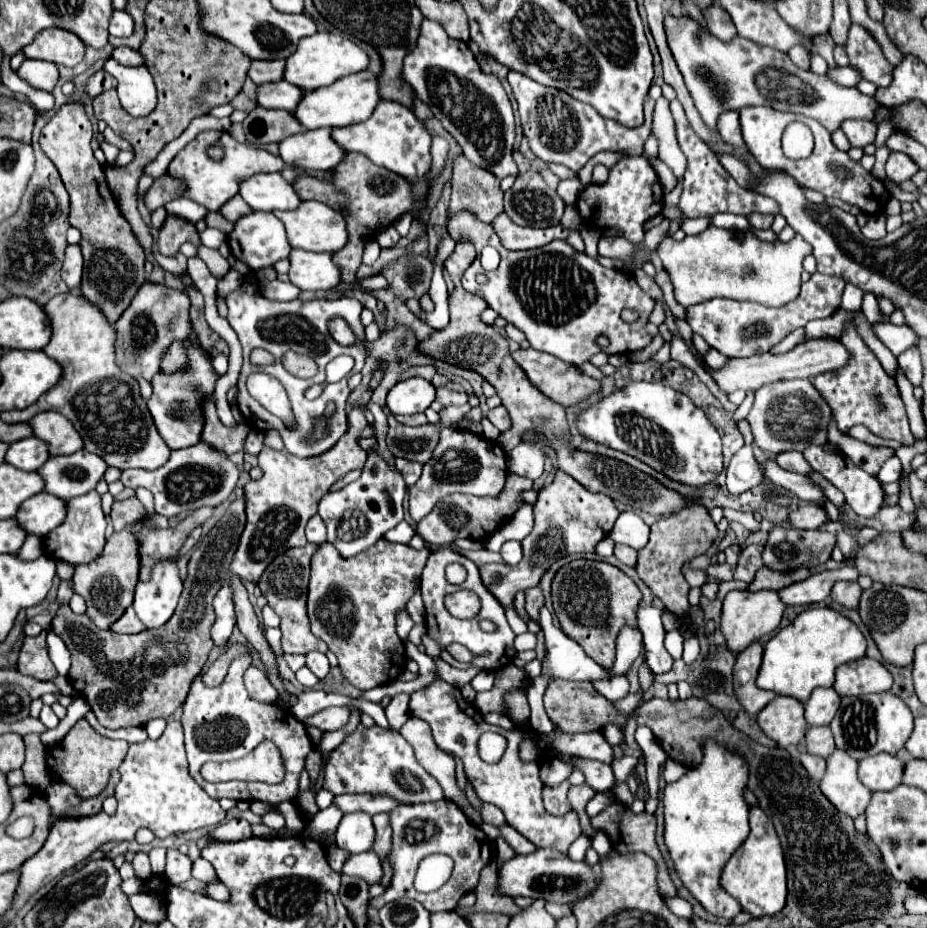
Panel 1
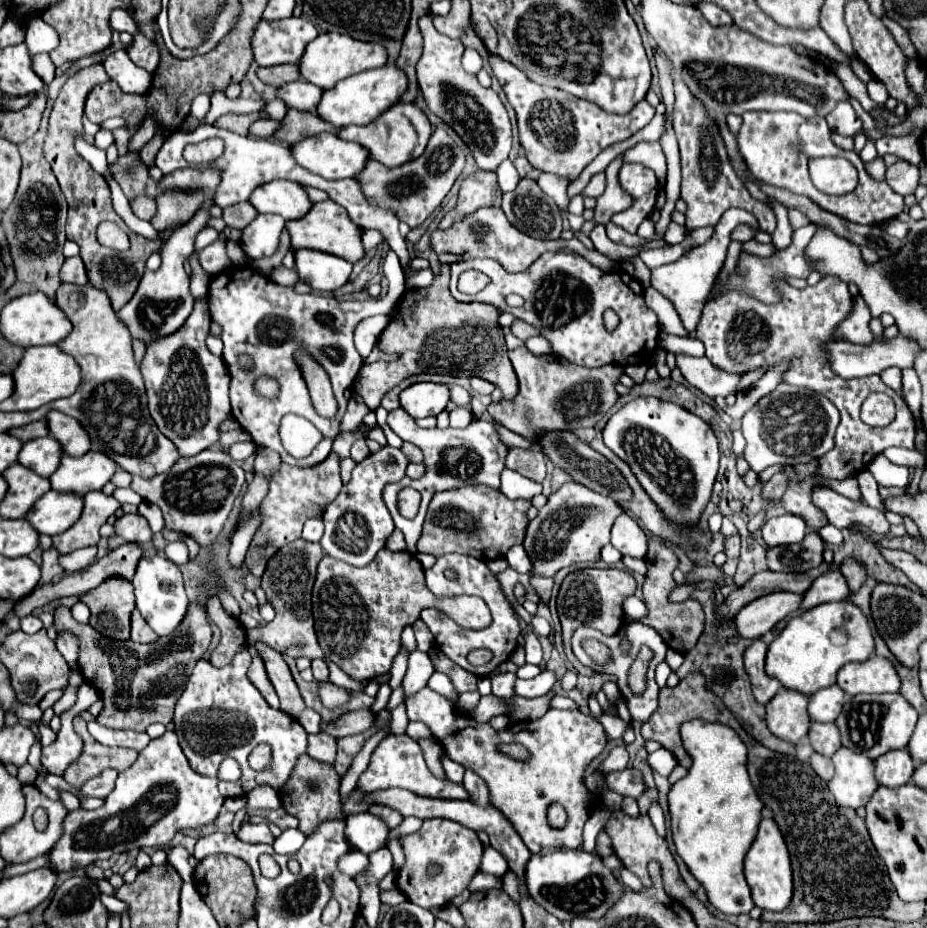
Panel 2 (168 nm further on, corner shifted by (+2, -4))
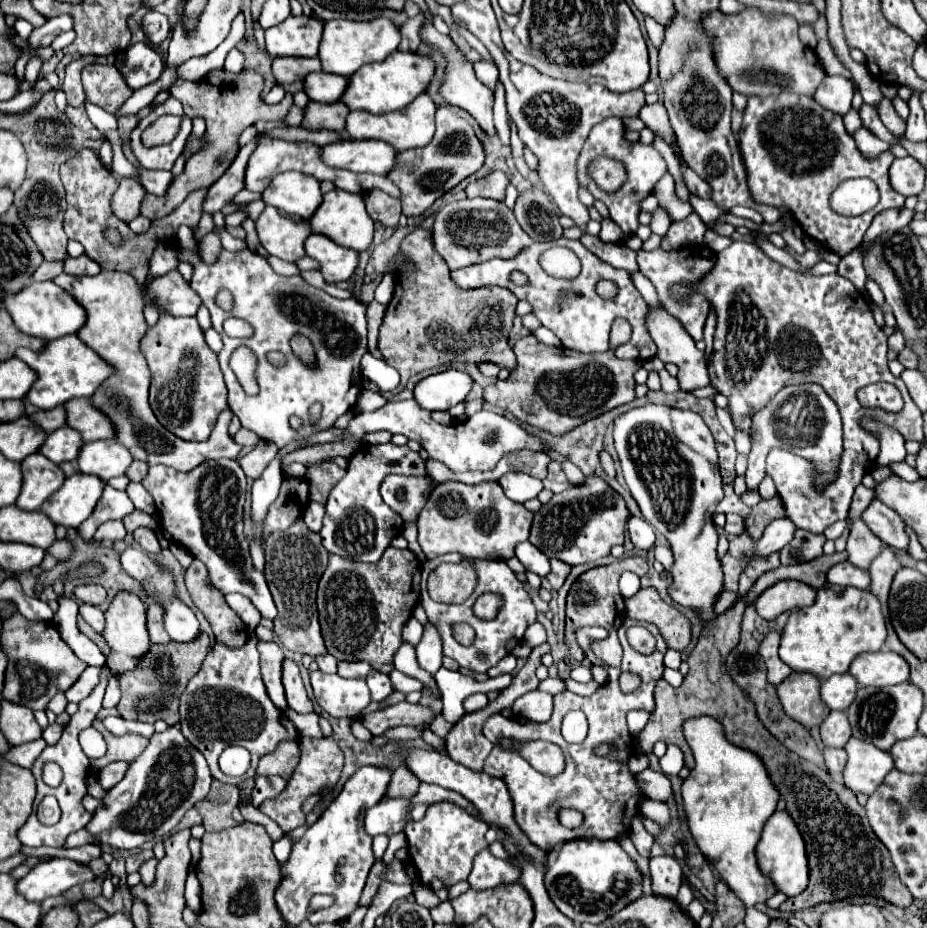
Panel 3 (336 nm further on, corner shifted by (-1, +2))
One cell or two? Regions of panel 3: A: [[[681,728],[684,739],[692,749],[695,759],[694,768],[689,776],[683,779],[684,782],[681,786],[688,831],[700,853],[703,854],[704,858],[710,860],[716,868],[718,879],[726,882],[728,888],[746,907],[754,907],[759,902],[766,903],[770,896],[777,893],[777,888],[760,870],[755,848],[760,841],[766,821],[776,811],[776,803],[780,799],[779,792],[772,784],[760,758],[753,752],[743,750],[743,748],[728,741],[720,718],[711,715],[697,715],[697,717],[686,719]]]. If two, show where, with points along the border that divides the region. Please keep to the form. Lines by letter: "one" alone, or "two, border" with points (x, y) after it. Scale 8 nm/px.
A: one

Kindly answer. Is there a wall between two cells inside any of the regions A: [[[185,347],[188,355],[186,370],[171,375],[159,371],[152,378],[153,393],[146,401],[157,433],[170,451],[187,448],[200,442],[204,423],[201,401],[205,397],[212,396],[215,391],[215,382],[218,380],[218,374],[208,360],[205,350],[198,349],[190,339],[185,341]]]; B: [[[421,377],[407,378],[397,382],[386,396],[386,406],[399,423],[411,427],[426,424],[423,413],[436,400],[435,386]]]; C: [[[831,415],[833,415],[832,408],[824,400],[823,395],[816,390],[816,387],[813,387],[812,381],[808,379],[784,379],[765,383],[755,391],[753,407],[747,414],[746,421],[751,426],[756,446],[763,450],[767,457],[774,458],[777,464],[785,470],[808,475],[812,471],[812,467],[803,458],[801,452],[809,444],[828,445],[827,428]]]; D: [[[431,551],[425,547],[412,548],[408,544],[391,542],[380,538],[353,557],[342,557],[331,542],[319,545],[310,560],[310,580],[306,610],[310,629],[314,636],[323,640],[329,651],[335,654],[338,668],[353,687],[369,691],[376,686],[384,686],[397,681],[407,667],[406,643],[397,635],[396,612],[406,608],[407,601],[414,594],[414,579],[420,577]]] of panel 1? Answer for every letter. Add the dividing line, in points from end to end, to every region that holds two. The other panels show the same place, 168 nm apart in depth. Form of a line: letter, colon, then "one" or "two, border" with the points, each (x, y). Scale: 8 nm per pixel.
A: one
B: two, border (422, 413), (417, 412), (405, 416), (401, 414), (394, 415)
C: two, border (800, 453), (791, 449), (779, 451), (774, 457)
D: one

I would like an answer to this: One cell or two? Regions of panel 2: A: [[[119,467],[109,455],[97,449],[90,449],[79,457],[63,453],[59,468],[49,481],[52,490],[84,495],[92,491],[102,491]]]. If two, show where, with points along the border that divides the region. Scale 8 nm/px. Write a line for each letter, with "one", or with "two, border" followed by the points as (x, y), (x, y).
A: one

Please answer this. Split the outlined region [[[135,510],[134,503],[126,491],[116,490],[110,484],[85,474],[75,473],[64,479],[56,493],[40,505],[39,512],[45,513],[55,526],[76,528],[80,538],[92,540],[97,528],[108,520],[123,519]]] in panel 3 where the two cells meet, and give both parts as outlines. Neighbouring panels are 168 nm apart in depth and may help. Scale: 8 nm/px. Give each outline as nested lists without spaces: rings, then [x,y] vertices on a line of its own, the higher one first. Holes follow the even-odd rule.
[[[75,473],[64,479],[56,493],[40,505],[55,526],[76,528],[92,514],[101,498],[104,481],[97,476]]]
[[[105,483],[101,498],[90,517],[78,526],[77,533],[84,540],[92,540],[97,528],[108,520],[123,519],[135,510],[126,491],[116,490]]]

